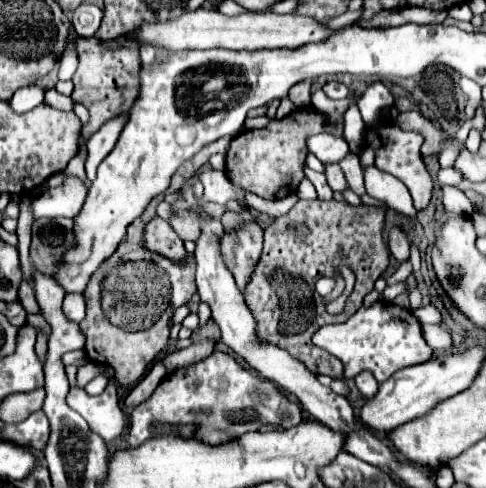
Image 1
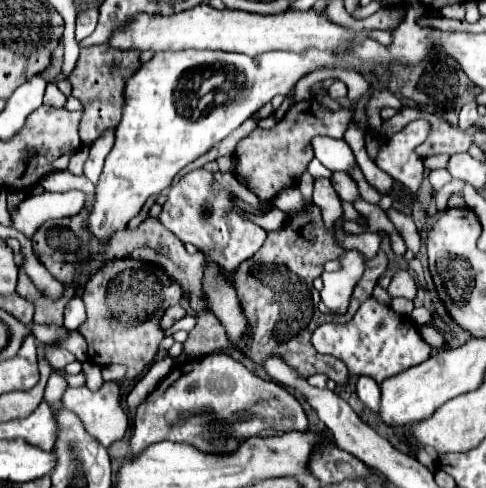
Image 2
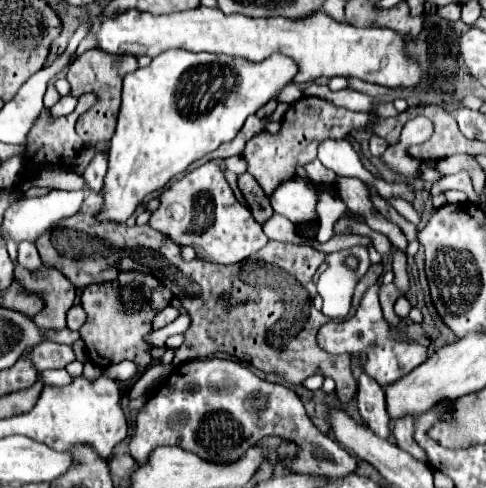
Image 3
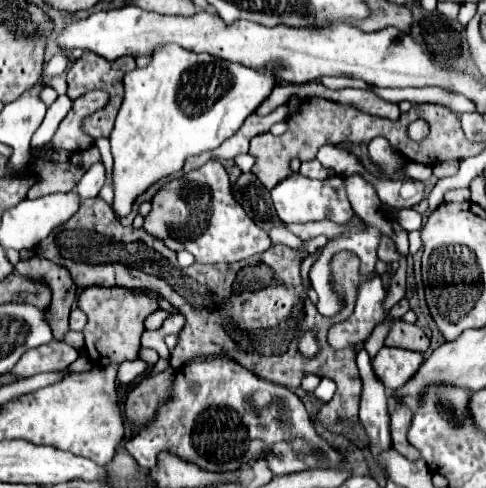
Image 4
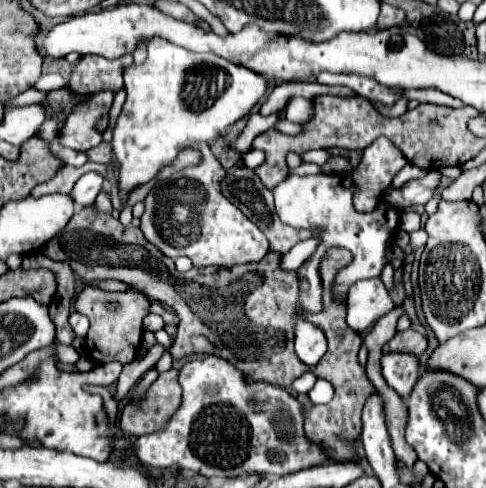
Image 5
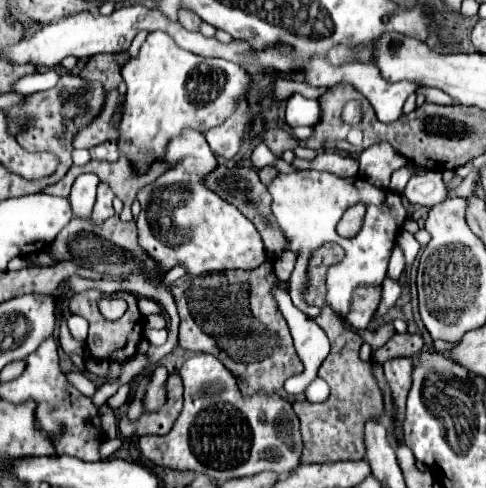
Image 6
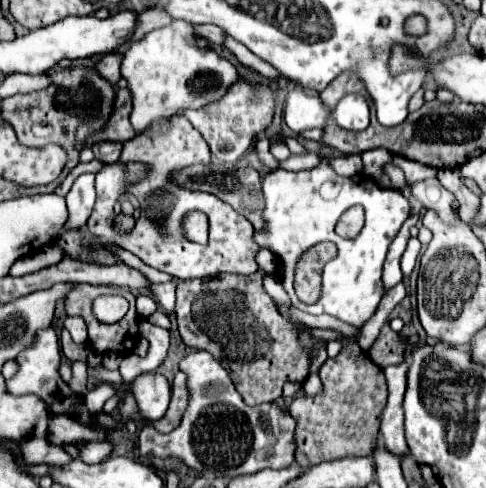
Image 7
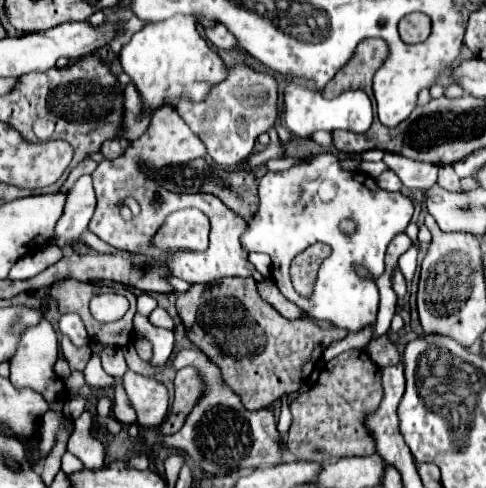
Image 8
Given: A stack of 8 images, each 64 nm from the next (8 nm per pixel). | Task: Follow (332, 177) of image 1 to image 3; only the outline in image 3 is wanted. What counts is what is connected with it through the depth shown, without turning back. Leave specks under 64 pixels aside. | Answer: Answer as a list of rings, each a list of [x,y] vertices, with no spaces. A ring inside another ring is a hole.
[[[336,178],[334,186],[341,200],[346,204],[347,209],[354,214],[360,214],[366,224],[376,230],[382,232],[384,236],[388,236],[388,240],[392,242],[392,246],[396,248],[394,254],[394,284],[406,292],[408,288],[408,274],[406,274],[406,248],[408,248],[408,240],[404,236],[404,232],[390,220],[382,218],[372,200],[370,200],[370,190],[356,178]]]

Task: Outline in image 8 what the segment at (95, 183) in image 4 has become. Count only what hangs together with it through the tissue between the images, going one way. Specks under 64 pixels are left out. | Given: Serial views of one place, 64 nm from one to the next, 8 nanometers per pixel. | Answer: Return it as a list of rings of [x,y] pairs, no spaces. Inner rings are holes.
[[[82,176],[68,192],[64,214],[54,228],[52,244],[56,244],[58,248],[66,248],[72,242],[76,242],[80,232],[88,228],[94,210],[96,210],[96,196],[92,188],[92,178]]]

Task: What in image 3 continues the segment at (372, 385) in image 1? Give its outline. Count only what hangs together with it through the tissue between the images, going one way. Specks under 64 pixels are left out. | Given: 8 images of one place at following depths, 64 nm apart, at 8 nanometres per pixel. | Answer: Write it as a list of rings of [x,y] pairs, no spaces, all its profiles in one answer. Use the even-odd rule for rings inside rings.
[[[366,372],[360,374],[356,402],[358,402],[358,410],[364,424],[376,436],[386,440],[390,436],[390,416],[386,410],[384,388],[376,380],[372,380]]]

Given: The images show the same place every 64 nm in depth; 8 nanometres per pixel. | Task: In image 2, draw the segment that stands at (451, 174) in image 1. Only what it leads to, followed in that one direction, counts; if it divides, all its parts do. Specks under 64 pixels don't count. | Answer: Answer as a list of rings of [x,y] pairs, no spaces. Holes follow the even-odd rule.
[[[432,170],[428,176],[430,176],[432,184],[434,184],[434,190],[440,190],[444,184],[448,184],[452,180],[452,176],[446,170]]]

